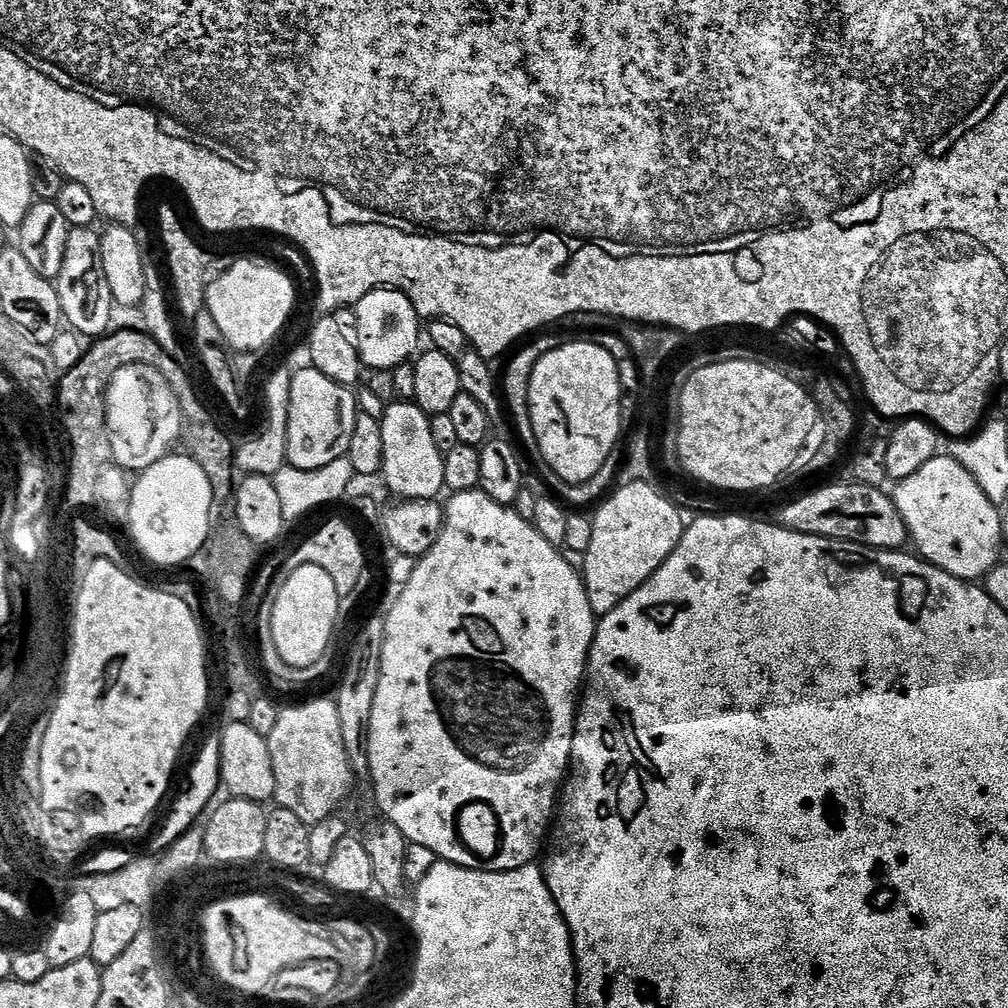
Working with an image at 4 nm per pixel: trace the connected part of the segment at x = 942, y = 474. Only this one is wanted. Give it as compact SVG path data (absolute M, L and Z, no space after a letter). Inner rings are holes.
M937 454L920 470L891 489L894 506L902 514L915 551L928 563L959 580L983 581L1000 556L1001 509L974 482L970 470L950 454Z

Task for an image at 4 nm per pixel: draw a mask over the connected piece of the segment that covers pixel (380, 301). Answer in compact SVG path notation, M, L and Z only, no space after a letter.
M375 288L354 305L356 334L354 341L365 369L386 368L393 370L402 363L411 361L422 344L422 321L414 310L410 298L395 288Z

